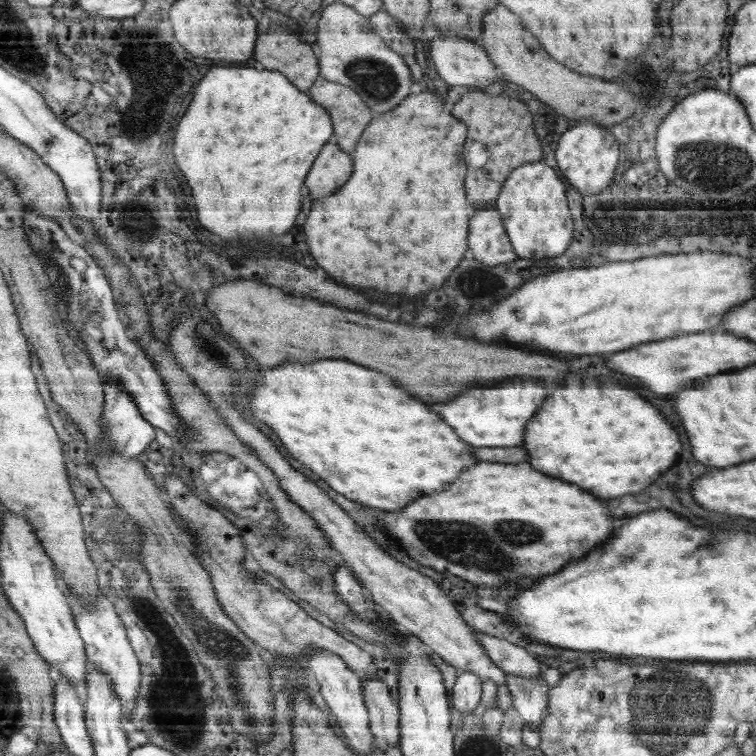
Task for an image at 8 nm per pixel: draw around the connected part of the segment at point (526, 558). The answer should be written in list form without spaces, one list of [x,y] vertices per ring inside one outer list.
[[[490,462],[476,464],[472,470],[462,472],[462,478],[458,478],[454,484],[450,484],[450,488],[444,488],[444,490],[434,492],[430,496],[418,498],[414,504],[410,504],[406,510],[402,510],[398,514],[392,512],[392,514],[380,516],[378,526],[382,526],[386,530],[386,534],[392,536],[396,542],[404,544],[402,548],[408,552],[408,556],[412,560],[418,560],[422,566],[428,566],[428,568],[434,568],[434,570],[440,570],[440,572],[450,572],[450,574],[456,574],[456,577],[464,581],[484,584],[484,586],[492,586],[492,588],[500,586],[500,584],[506,584],[506,582],[516,582],[520,578],[540,580],[544,576],[552,576],[552,574],[560,572],[570,562],[570,554],[572,554],[572,562],[578,560],[578,558],[584,558],[592,548],[596,548],[602,542],[610,540],[610,534],[614,532],[614,524],[612,524],[612,516],[610,516],[608,506],[598,502],[598,498],[584,492],[582,488],[578,488],[574,484],[568,484],[568,482],[562,482],[562,480],[556,480],[556,478],[550,478],[550,476],[544,476],[544,474],[532,470],[528,464],[518,464],[516,466],[516,464],[490,464]]]

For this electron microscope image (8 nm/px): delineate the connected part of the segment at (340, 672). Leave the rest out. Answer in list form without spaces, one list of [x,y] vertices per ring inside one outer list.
[[[314,650],[308,656],[307,670],[312,679],[320,685],[321,694],[332,715],[335,716],[340,732],[348,738],[351,747],[362,755],[375,750],[378,740],[369,728],[369,711],[365,704],[364,688],[360,677],[351,669],[340,656],[332,652]]]

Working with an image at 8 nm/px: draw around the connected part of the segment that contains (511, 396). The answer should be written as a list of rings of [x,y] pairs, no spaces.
[[[510,382],[498,388],[474,388],[452,402],[434,404],[434,412],[472,446],[518,446],[524,442],[524,428],[546,398],[546,388],[536,382]]]

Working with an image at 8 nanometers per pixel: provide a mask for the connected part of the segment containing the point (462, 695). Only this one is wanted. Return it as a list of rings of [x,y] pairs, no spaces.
[[[469,670],[458,672],[452,690],[448,690],[452,708],[464,714],[472,714],[480,702],[481,682],[481,678]]]

